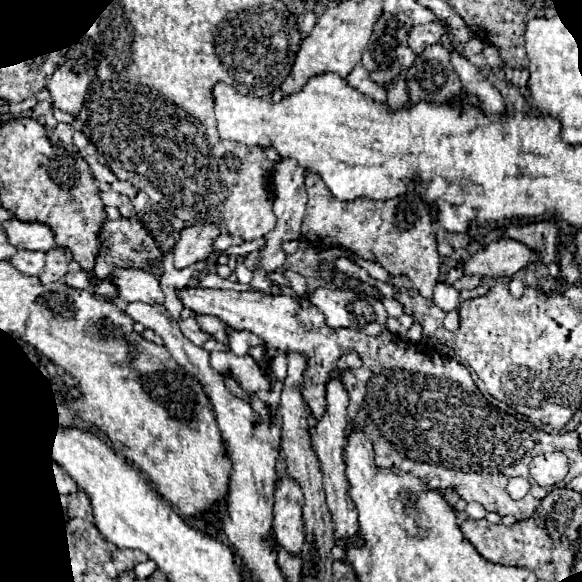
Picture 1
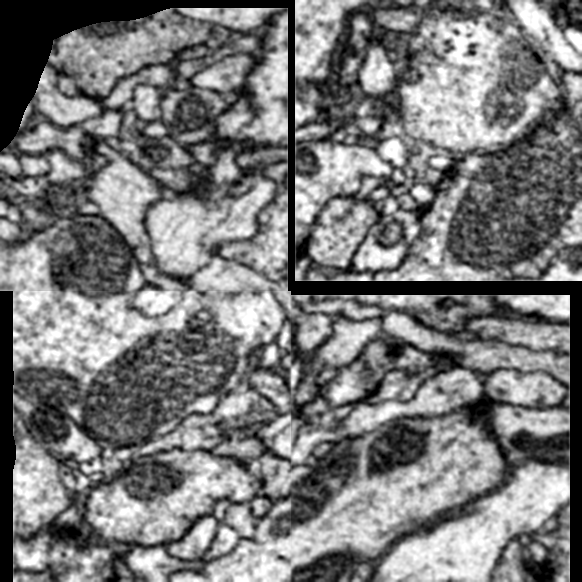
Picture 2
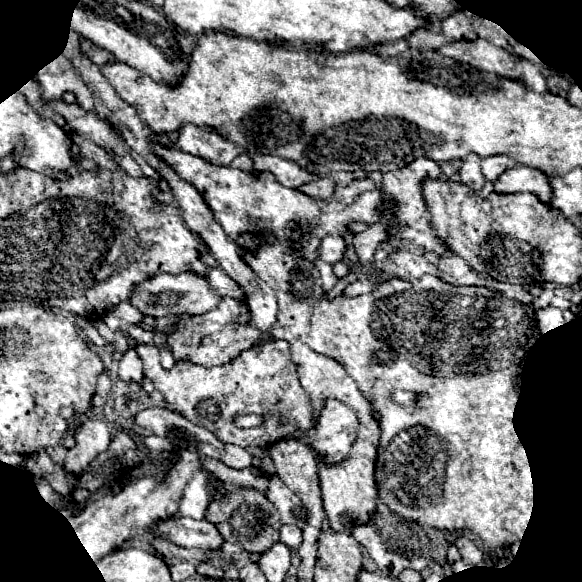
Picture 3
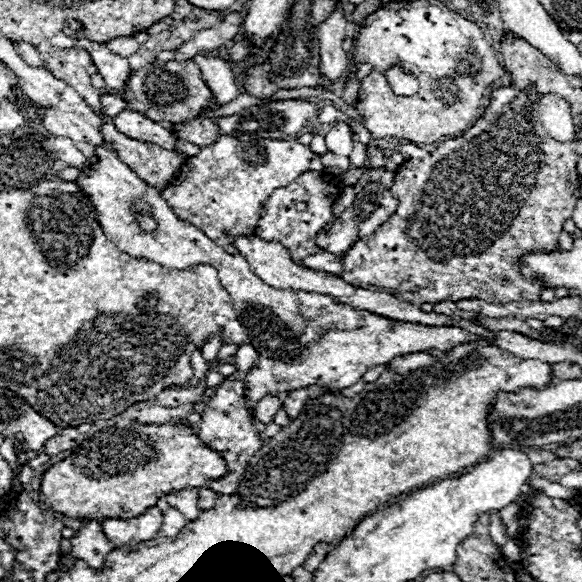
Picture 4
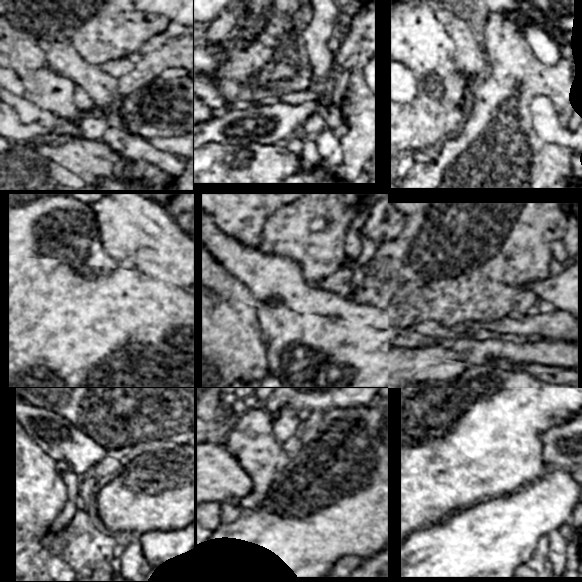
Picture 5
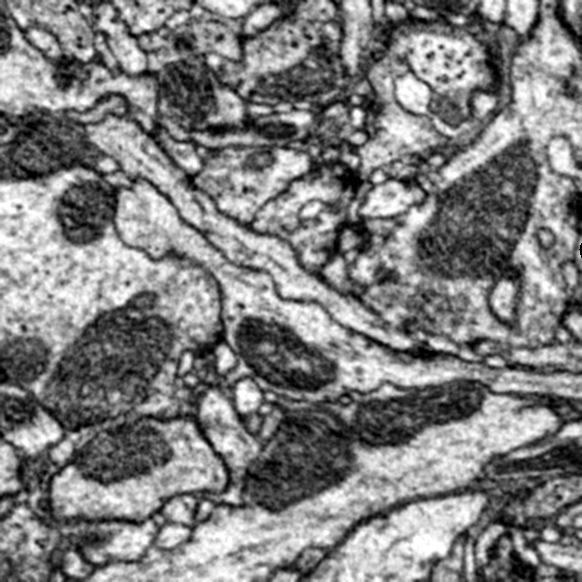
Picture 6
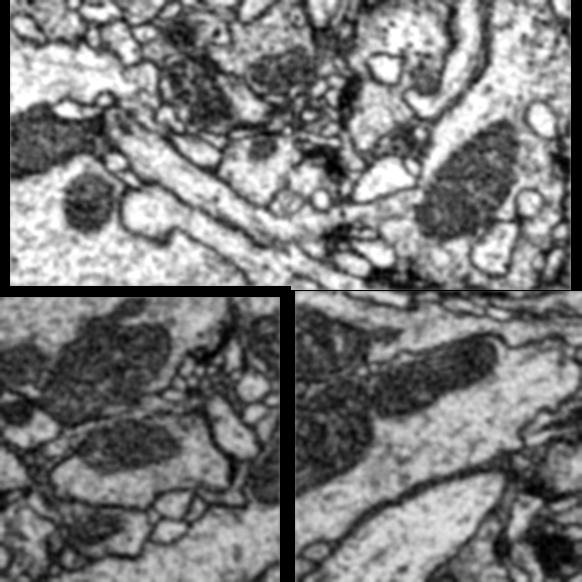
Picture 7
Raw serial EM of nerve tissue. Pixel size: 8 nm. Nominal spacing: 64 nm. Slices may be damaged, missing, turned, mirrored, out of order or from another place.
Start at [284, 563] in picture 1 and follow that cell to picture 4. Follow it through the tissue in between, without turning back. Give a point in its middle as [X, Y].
[563, 371]

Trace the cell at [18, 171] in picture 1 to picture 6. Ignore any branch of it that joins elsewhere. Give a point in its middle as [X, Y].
[131, 473]

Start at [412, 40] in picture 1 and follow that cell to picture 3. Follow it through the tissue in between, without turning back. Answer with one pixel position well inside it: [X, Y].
[275, 562]

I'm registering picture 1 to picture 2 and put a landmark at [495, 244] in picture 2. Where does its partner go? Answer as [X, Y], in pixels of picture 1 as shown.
[393, 416]

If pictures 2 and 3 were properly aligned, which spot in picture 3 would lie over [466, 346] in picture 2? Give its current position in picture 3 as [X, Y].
[166, 165]

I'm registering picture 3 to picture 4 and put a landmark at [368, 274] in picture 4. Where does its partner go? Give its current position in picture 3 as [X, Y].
[188, 247]

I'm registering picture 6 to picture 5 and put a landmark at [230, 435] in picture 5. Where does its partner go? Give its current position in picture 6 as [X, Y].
[194, 414]

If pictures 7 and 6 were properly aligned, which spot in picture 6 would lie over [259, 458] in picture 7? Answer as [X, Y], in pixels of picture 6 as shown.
[262, 460]

